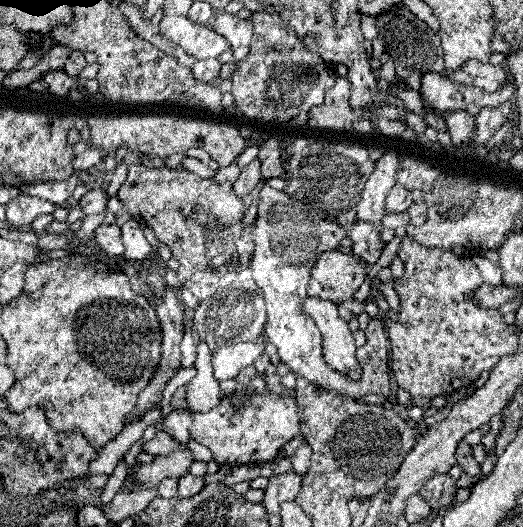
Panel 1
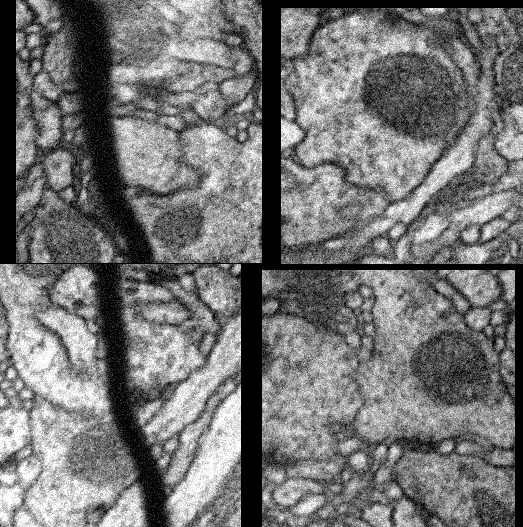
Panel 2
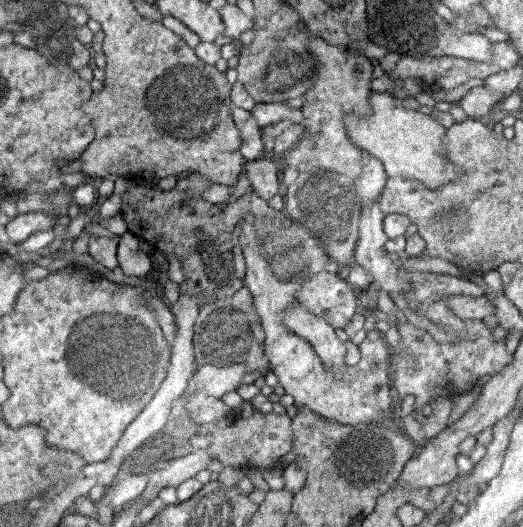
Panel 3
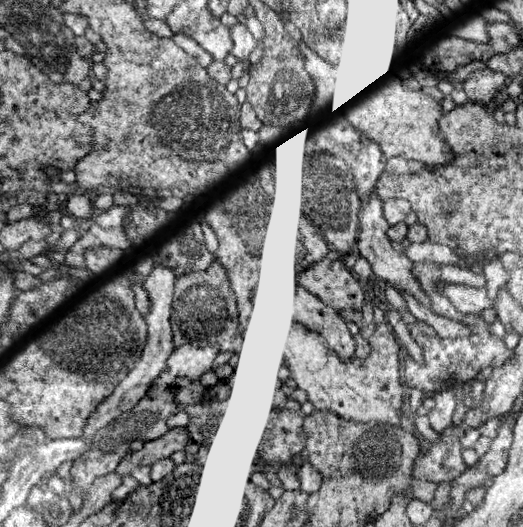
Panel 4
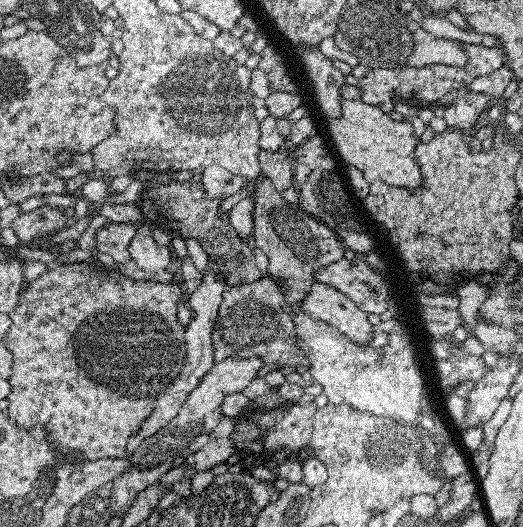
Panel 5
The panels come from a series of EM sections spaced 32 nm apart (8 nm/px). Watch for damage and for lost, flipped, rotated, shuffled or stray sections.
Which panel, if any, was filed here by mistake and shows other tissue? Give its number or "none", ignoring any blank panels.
none

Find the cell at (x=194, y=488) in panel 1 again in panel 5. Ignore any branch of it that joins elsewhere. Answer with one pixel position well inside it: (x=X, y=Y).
(x=204, y=480)

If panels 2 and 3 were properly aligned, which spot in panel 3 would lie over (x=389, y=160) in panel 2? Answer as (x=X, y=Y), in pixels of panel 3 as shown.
(x=87, y=421)

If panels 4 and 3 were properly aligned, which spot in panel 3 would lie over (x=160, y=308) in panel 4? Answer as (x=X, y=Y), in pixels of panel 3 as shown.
(x=184, y=331)

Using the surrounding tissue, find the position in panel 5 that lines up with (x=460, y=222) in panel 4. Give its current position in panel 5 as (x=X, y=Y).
(x=432, y=249)

